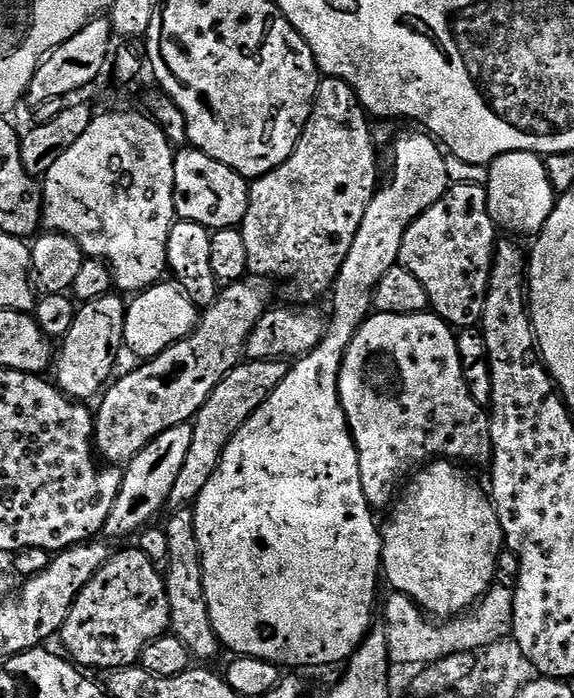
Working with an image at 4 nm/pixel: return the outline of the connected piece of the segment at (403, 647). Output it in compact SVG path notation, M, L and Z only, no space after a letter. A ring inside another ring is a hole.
M493 583L475 607L447 622L433 622L424 609L419 608L406 594L389 591L387 595L388 601L382 604L383 627L386 630L388 659L393 665L425 666L459 652L476 654L481 648L498 642L512 631L514 591L501 584Z

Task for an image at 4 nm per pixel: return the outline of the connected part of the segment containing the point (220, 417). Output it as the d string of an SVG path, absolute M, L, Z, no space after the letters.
M248 360L236 365L218 386L202 402L198 414L192 417L192 433L190 434L190 450L186 453L186 462L182 462L182 470L174 487L170 489L170 498L167 502L169 509L187 508L195 505L196 500L206 490L206 482L218 470L218 462L222 462L222 454L226 454L226 446L242 430L242 426L257 412L261 406L274 394L274 390L286 378L289 365L284 360Z

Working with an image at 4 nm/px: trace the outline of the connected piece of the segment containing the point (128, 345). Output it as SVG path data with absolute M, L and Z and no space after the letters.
M153 284L152 287L145 288L131 297L124 327L124 348L136 356L141 356L141 361L147 362L156 355L158 349L163 350L179 340L185 340L200 323L200 317L196 303L182 291L179 284Z

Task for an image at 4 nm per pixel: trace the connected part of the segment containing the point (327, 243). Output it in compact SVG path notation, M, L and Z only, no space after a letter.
M324 76L316 88L312 113L286 162L264 176L257 176L248 189L248 209L239 230L246 238L248 270L261 281L285 280L288 292L300 302L316 302L336 283L336 276L354 246L354 234L362 226L366 206L374 198L376 180L376 144L372 141L370 117L360 105L356 92L337 76Z

